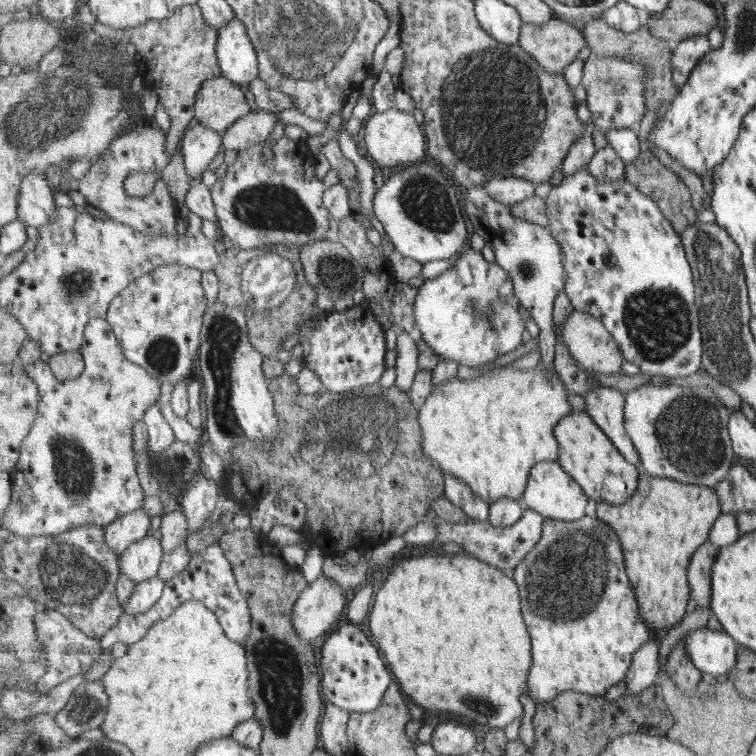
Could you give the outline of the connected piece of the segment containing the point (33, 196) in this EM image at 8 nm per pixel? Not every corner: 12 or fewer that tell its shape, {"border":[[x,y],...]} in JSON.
{"border":[[46,172],[21,186],[19,220],[39,228],[56,217]]}

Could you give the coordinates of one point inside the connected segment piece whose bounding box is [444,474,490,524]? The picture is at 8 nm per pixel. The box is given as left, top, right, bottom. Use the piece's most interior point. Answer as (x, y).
(458, 490)

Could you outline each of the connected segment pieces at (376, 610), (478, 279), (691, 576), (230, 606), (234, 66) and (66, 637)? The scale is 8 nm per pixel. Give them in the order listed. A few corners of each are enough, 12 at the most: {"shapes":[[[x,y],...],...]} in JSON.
{"shapes":[[[423,556],[368,626],[404,696],[475,735],[523,716],[520,587]],[[469,248],[418,287],[416,334],[483,366],[527,336],[513,280]],[[705,543],[692,556],[694,602],[712,608],[712,570],[720,553]],[[213,543],[166,581],[145,626],[202,600],[245,645],[251,609],[232,562]],[[240,18],[220,28],[223,77],[260,78],[258,52]],[[39,610],[38,641],[48,660],[37,683],[47,693],[89,670],[99,638],[63,613]]]}

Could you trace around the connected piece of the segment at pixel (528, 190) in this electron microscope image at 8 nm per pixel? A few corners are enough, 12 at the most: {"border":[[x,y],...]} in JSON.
{"border":[[513,177],[493,179],[485,189],[512,206],[535,196],[536,183]]}

